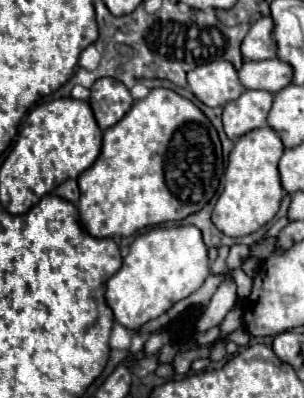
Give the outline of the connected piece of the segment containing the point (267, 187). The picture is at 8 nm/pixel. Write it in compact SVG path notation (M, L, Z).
M270 126L252 130L236 142L228 156L224 192L220 194L212 212L212 222L220 232L234 238L248 236L258 232L276 216L284 198L284 188L278 174L278 160L282 154L284 144Z

